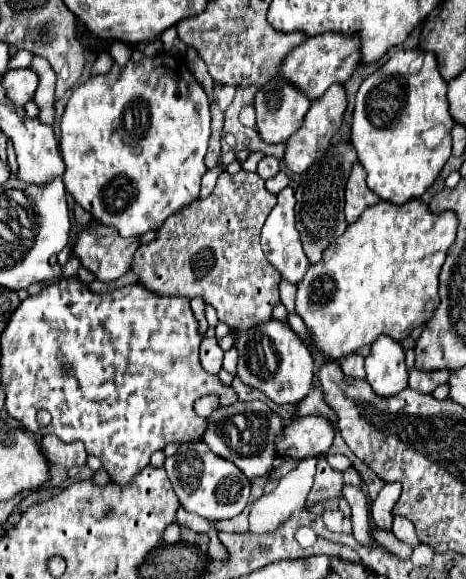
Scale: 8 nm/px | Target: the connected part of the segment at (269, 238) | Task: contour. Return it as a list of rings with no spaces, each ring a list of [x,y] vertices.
[[[285,187],[279,195],[277,195],[277,205],[273,207],[273,211],[269,213],[265,225],[263,225],[263,231],[261,231],[261,247],[263,247],[263,253],[267,257],[267,261],[281,273],[283,279],[291,281],[291,283],[297,283],[303,279],[307,267],[309,267],[309,261],[303,253],[303,247],[301,247],[301,239],[299,239],[299,231],[295,227],[295,197],[293,197],[293,189],[291,187]]]

